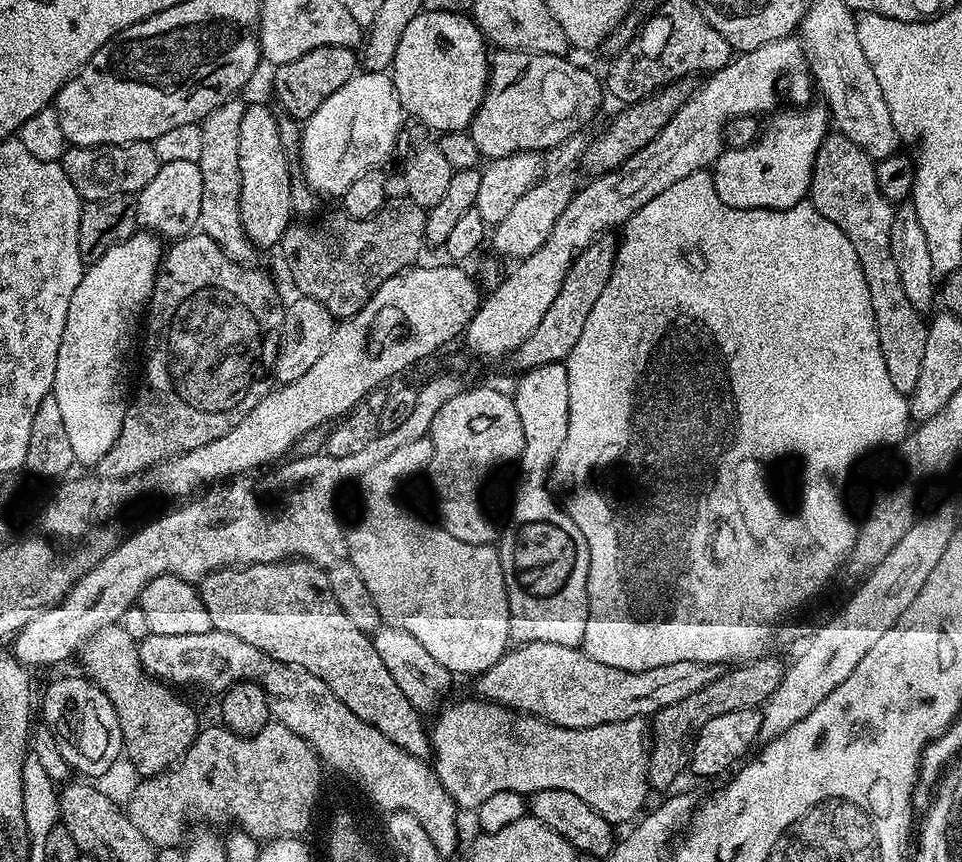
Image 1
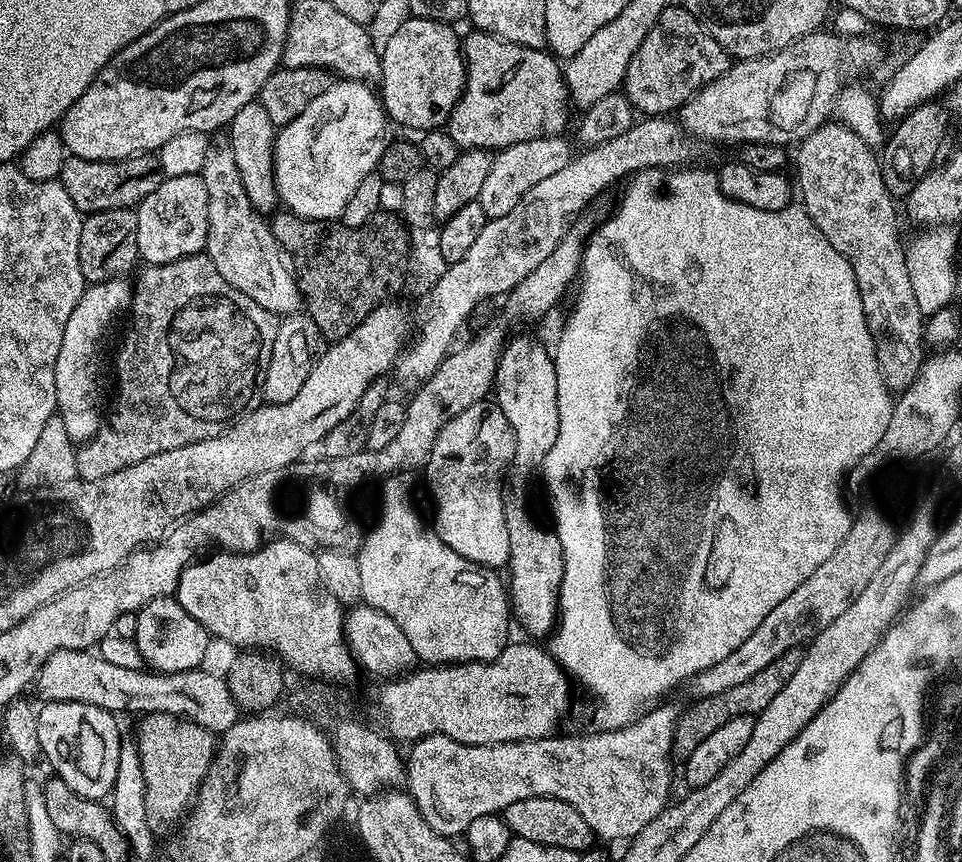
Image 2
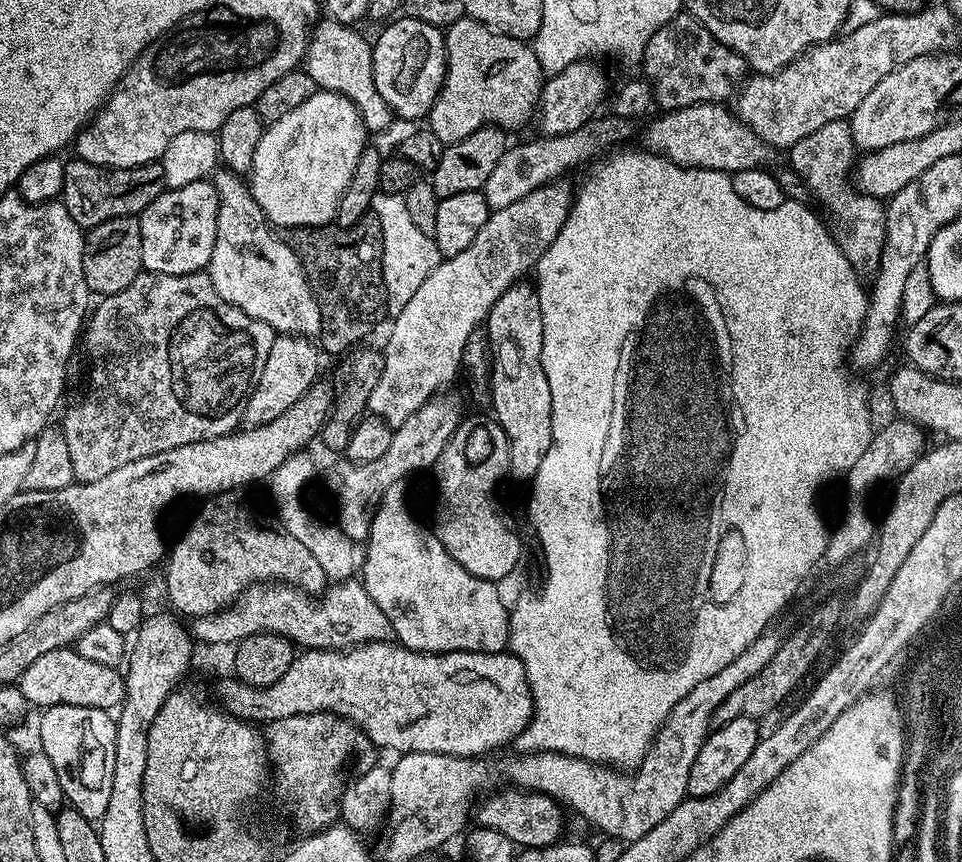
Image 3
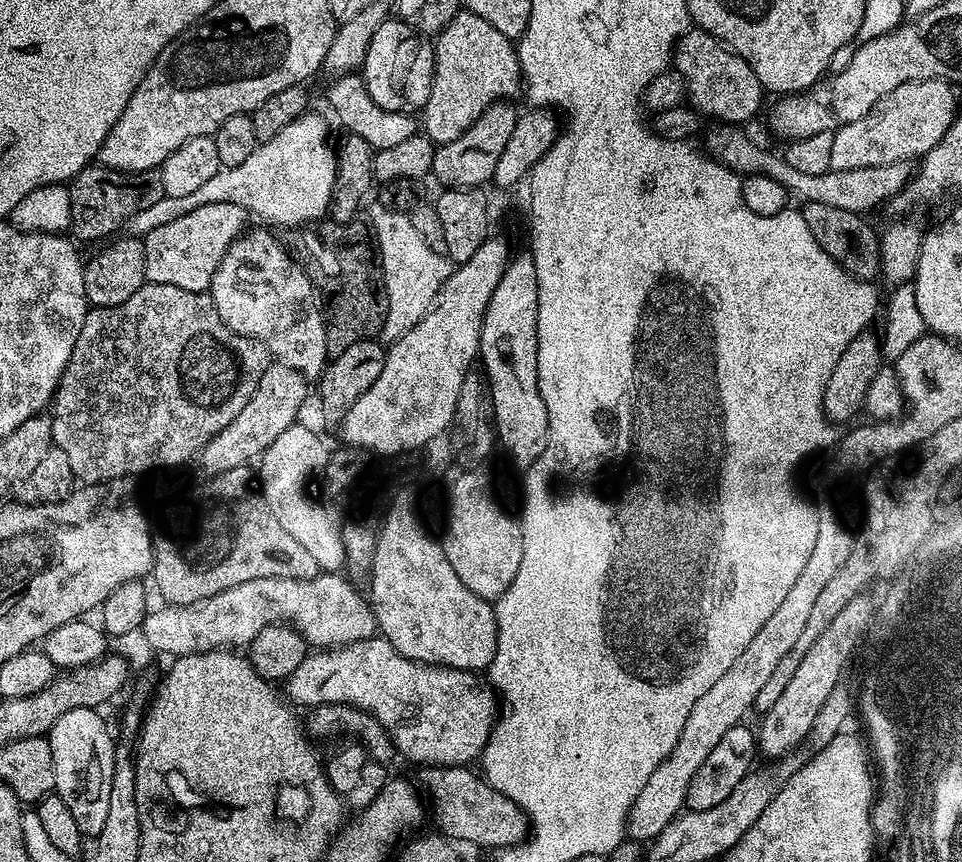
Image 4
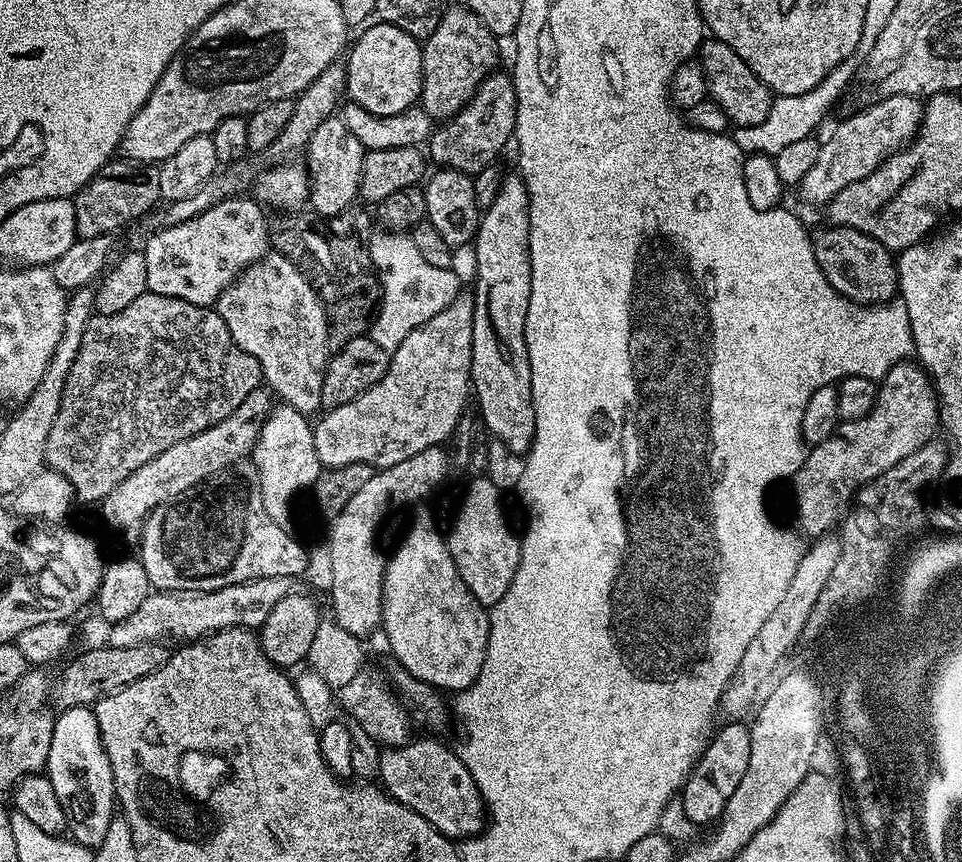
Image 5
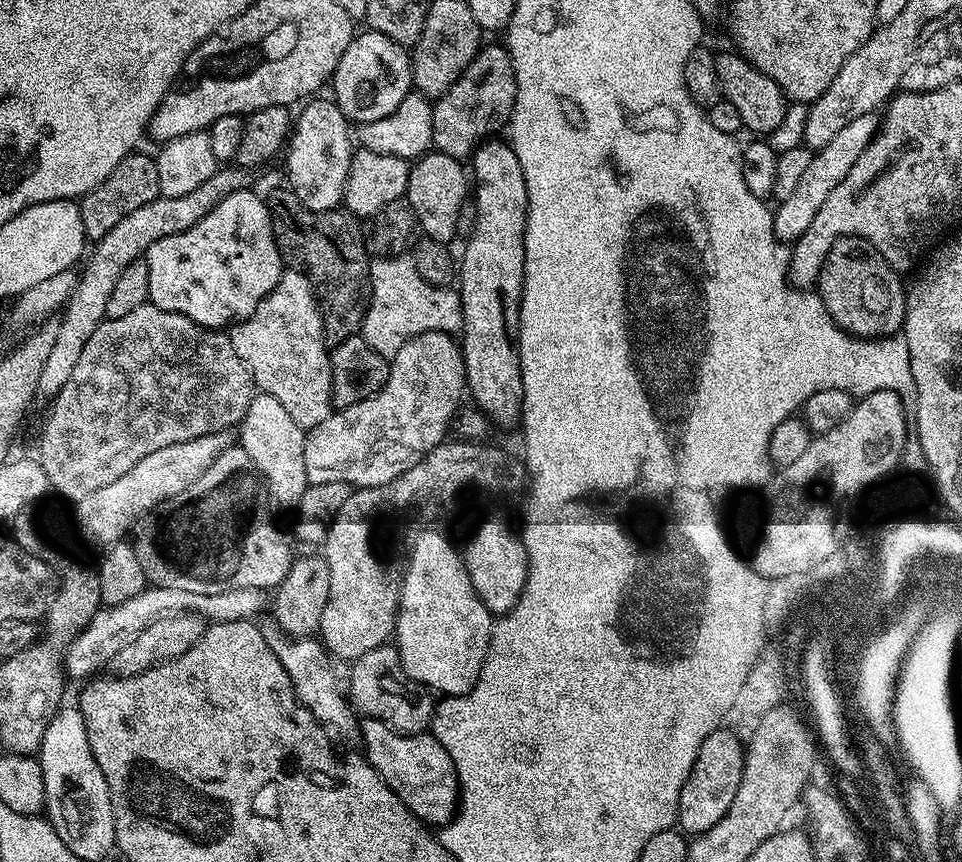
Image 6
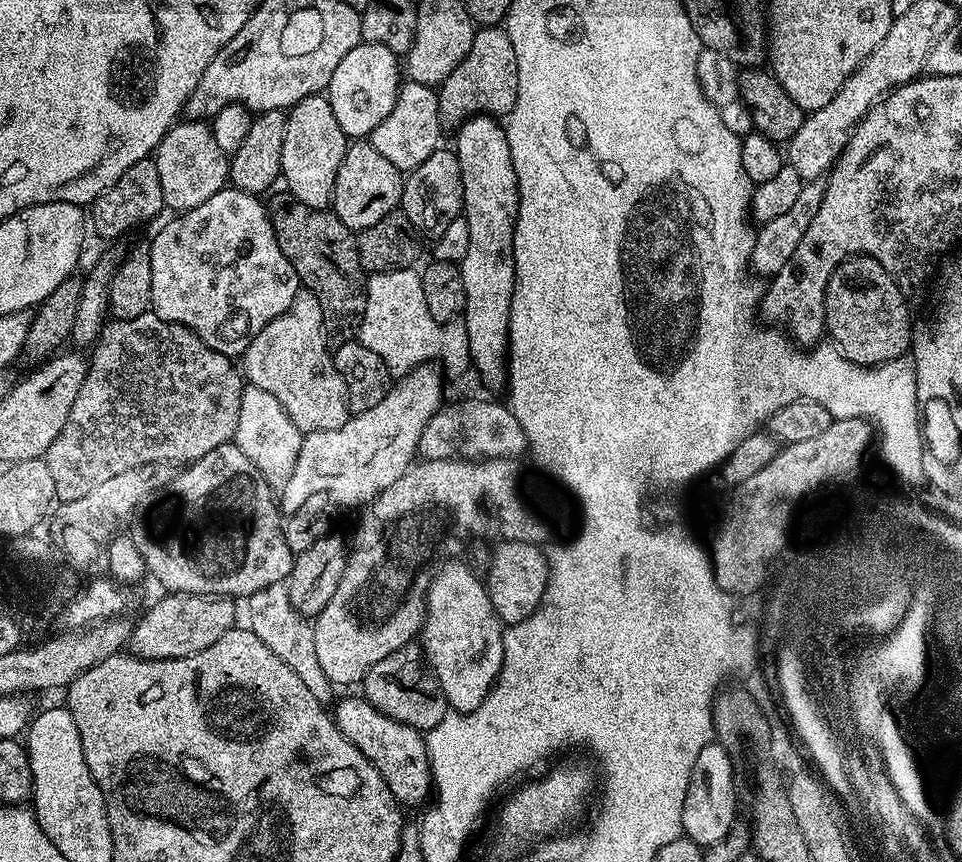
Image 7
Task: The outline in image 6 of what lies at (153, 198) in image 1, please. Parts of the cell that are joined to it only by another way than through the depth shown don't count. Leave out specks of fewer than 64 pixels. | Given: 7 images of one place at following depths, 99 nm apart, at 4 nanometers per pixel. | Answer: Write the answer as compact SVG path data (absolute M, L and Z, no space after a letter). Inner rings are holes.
M252 190L231 192L229 196L222 198L222 202L218 202L218 206L214 206L214 210L210 210L210 214L206 214L206 218L194 222L190 230L158 238L158 242L148 248L146 259L150 270L150 303L162 310L182 314L204 328L217 330L248 320L250 314L254 314L258 302L262 302L262 298L266 298L266 294L274 290L286 271L274 242L268 205L261 197L259 200Z

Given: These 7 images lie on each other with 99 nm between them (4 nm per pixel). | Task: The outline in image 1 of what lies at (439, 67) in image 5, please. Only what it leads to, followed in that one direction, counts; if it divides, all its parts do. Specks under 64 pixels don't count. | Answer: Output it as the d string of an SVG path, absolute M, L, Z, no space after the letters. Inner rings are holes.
M496 50L490 56L488 88L472 119L470 134L481 157L489 161L515 152L543 154L577 135L583 124L595 118L603 100L606 92L601 77L599 80L564 56Z

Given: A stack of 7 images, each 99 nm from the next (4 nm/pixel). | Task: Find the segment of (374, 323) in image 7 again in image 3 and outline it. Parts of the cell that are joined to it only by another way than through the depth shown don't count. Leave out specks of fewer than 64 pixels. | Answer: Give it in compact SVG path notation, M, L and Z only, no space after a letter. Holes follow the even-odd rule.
M377 190L372 199L370 212L373 217L376 215L374 224L382 241L382 274L384 275L384 289L388 292L388 307L398 310L402 306L406 306L406 302L410 302L410 298L414 298L414 290L418 290L418 286L422 286L422 282L426 282L426 278L430 278L430 274L438 267L442 257L435 239L422 234L422 230L418 230L418 226L414 226L410 213L406 210L403 195Z

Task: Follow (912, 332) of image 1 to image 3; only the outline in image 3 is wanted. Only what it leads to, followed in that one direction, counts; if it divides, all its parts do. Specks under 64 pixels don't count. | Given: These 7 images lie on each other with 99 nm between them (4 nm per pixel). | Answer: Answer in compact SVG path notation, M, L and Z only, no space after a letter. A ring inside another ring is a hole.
M843 120L826 122L814 134L806 134L806 138L798 138L786 156L791 171L797 172L808 184L811 195L828 207L830 215L836 219L835 231L842 254L850 262L857 274L875 274L880 269L880 259L886 238L886 204L883 199L867 196L850 183L850 173L858 160L858 149L852 140L849 125ZM848 180L849 184L848 185ZM840 231L840 232L839 232Z

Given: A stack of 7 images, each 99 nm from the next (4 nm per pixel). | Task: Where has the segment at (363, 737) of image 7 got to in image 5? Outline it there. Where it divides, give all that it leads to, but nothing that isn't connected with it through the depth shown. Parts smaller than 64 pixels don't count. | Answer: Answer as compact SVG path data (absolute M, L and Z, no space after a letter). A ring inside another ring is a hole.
M416 740L404 744L401 748L384 748L380 753L379 783L388 795L394 797L402 806L422 814L430 826L434 826L441 834L449 838L467 838L486 827L486 805L480 796L478 786L460 761L459 751L447 748L436 740Z

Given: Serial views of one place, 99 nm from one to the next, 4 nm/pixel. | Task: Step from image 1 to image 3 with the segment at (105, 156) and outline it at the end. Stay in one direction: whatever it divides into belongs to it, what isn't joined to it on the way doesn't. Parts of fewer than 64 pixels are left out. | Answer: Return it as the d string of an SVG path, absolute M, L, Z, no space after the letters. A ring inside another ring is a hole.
M72 158L64 166L64 185L60 196L70 218L87 230L102 222L110 222L110 218L139 217L140 212L146 210L146 206L150 206L150 202L154 202L154 198L165 190L164 171L158 162L133 168L103 168Z

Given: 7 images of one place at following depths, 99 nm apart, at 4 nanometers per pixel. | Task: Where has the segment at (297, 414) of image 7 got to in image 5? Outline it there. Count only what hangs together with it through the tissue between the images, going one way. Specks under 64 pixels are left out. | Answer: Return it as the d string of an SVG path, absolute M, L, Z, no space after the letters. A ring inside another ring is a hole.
M269 251L232 281L232 285L216 300L214 311L220 315L222 322L226 322L230 338L234 338L237 346L258 362L263 383L277 397L280 395L283 403L305 414L321 411L322 378L330 359L327 318L320 295L312 287L311 280L294 266L294 262L287 260L281 252Z

